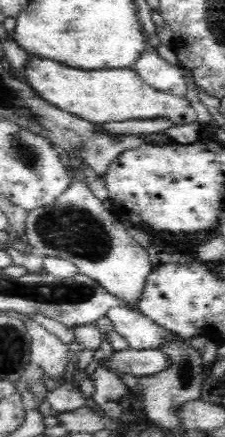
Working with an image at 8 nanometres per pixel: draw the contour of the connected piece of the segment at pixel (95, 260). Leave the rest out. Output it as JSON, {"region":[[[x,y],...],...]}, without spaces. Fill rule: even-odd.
{"region":[[[73,177],[68,189],[55,198],[51,205],[28,212],[25,228],[25,241],[39,255],[59,257],[73,263],[78,273],[92,277],[110,295],[126,301],[127,307],[141,313],[139,299],[153,268],[150,255],[127,232],[115,212],[105,208],[103,200],[93,195],[85,177]]]}

